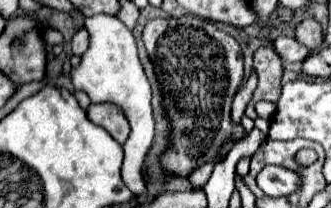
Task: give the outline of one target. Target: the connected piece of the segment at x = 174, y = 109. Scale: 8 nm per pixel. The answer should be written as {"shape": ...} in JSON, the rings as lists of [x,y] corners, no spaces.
{"shape":[[[198,17],[150,19],[144,27],[144,45],[164,91],[164,107],[172,119],[172,147],[162,155],[162,167],[186,177],[218,155],[226,139],[242,139],[244,129],[232,125],[230,109],[242,81],[242,51],[238,41]]]}

